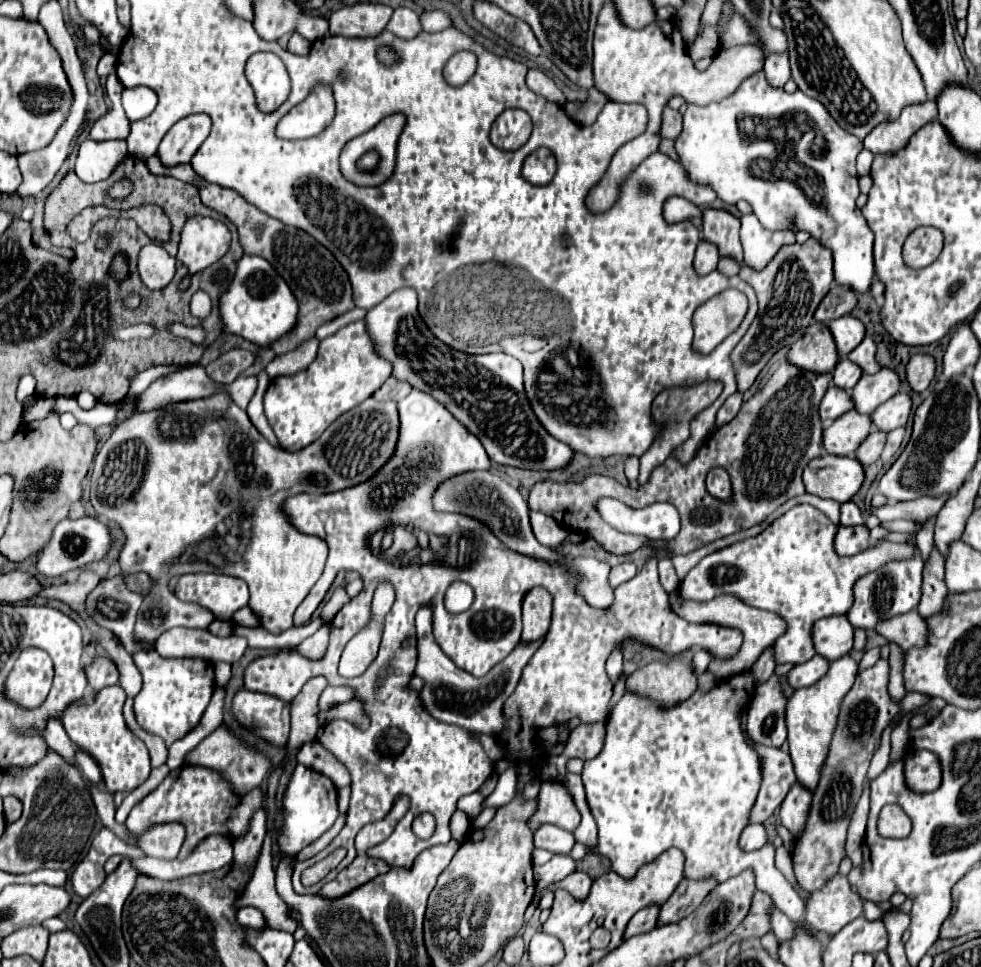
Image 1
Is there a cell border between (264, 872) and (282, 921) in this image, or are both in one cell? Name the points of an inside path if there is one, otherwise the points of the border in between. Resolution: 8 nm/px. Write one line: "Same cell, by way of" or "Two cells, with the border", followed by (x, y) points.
Same cell, by way of (269, 897)

